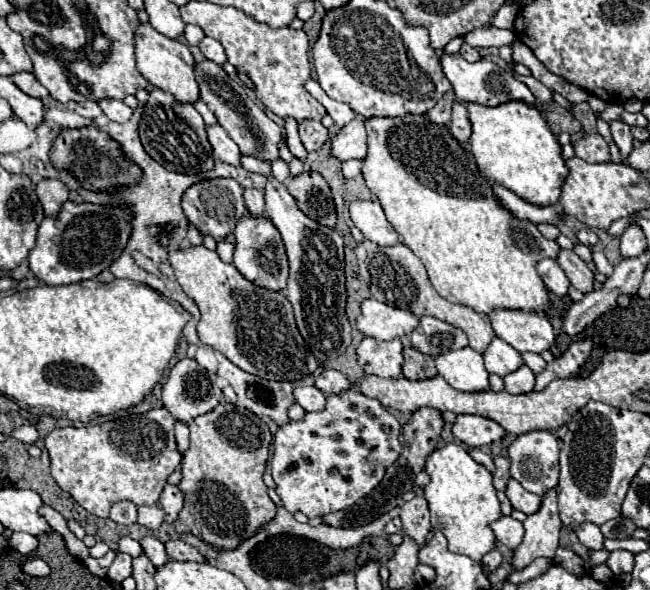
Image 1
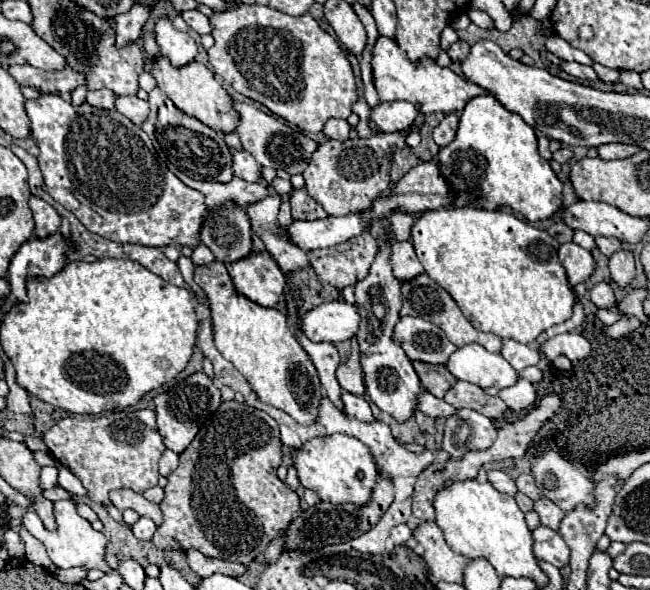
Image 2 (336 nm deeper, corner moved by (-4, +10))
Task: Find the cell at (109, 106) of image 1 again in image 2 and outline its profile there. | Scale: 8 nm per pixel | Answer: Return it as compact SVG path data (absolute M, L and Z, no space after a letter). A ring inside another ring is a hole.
M118 96L116 110L128 116L136 126L140 126L148 116L148 102L140 100L138 96Z

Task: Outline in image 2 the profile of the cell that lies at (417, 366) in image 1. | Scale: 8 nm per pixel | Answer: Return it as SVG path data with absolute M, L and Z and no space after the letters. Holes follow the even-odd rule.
M414 360L412 366L414 366L414 370L416 370L416 374L418 374L420 382L422 382L422 386L424 386L430 394L434 394L436 398L442 398L444 392L446 392L450 386L454 386L454 382L456 382L456 378L454 378L454 376L448 372L448 368L442 366L442 364L426 364L426 362Z

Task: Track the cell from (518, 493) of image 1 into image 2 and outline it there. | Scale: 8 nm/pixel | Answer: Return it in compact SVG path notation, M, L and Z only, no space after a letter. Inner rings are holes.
M538 498L538 500L534 500L534 510L538 512L542 526L548 526L548 528L552 528L552 530L558 530L560 520L564 518L564 510L560 510L560 508L558 508L552 500L548 500L548 498Z

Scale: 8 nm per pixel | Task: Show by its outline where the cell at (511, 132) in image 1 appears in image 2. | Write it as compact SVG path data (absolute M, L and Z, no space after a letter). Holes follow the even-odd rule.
M490 94L476 96L466 104L466 108L460 116L458 134L448 146L444 146L440 150L438 162L440 162L442 176L452 184L452 188L456 186L456 190L462 192L462 194L458 194L460 198L454 200L456 208L460 208L460 206L482 208L482 196L484 196L484 206L488 210L508 206L516 214L526 218L528 222L540 222L540 220L552 218L562 206L562 182L556 178L554 170L550 168L550 162L538 154L538 140L536 140L534 128L528 126L518 114L508 112Z

